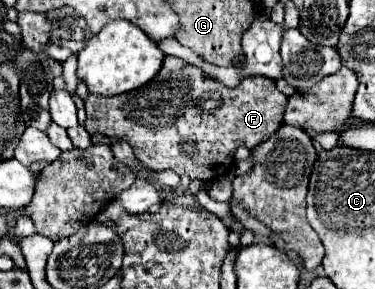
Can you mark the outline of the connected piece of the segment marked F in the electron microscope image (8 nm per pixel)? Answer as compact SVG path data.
M166 57L164 59L164 67L158 71L158 75L152 79L152 81L148 81L146 85L142 85L142 87L138 87L138 89L134 89L134 91L128 91L128 93L122 93L122 95L116 95L116 97L102 97L102 95L88 95L86 99L84 99L84 107L86 107L86 131L90 131L90 133L102 133L102 135L106 135L106 137L110 137L110 139L116 139L116 141L126 141L132 149L134 149L134 155L148 167L148 169L152 169L152 171L166 171L166 169L170 169L170 171L174 171L174 173L178 173L178 175L188 175L190 179L200 179L200 181L212 181L212 177L216 177L216 167L220 165L220 173L226 173L228 169L222 169L222 167L228 167L228 165L232 165L232 155L234 155L234 151L236 151L236 147L248 147L248 149L252 149L252 147L256 147L258 143L262 143L264 139L268 139L272 133L276 133L280 127L282 127L282 123L284 123L284 109L286 109L286 101L288 101L288 97L284 95L284 93L280 93L278 89L276 89L276 85L274 85L274 81L272 79L268 79L268 77L246 77L236 89L228 89L228 87L224 87L224 85L220 85L218 81L212 81L212 79L208 79L198 67L194 67L194 65L188 65L188 63L184 63L182 59L178 59L178 57Z

